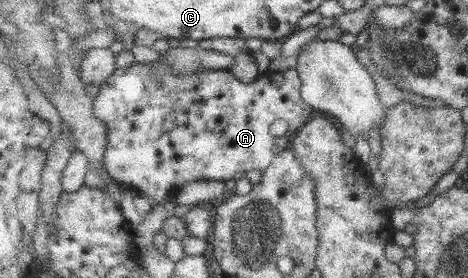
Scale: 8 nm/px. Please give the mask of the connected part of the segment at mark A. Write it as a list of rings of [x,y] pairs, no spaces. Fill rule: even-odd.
[[[134,62],[129,67],[117,69],[117,71],[102,84],[100,93],[95,97],[94,112],[95,117],[101,120],[102,124],[107,125],[109,130],[109,143],[107,143],[107,152],[104,156],[105,168],[108,174],[116,182],[124,184],[133,192],[153,198],[157,206],[159,206],[163,200],[175,197],[182,186],[189,184],[189,182],[197,182],[197,180],[226,181],[233,180],[240,172],[249,172],[249,170],[260,170],[260,172],[263,172],[268,166],[271,166],[273,160],[275,160],[283,150],[290,148],[293,138],[297,136],[299,130],[313,119],[313,112],[315,112],[315,110],[304,101],[304,97],[302,96],[302,80],[296,68],[277,75],[264,72],[257,77],[256,81],[246,83],[245,81],[239,80],[231,70],[201,68],[197,73],[175,75],[175,73],[173,73],[173,67],[171,67],[171,65],[166,65],[163,66],[163,80],[161,80],[160,84],[155,82],[155,79],[151,78],[151,69],[153,69],[151,63],[149,63],[149,65],[143,65],[137,62]],[[167,116],[175,116],[177,122],[174,122],[175,128],[165,132],[163,122],[165,122]],[[275,120],[286,121],[289,125],[287,132],[281,137],[271,134],[271,124],[273,124]]]

